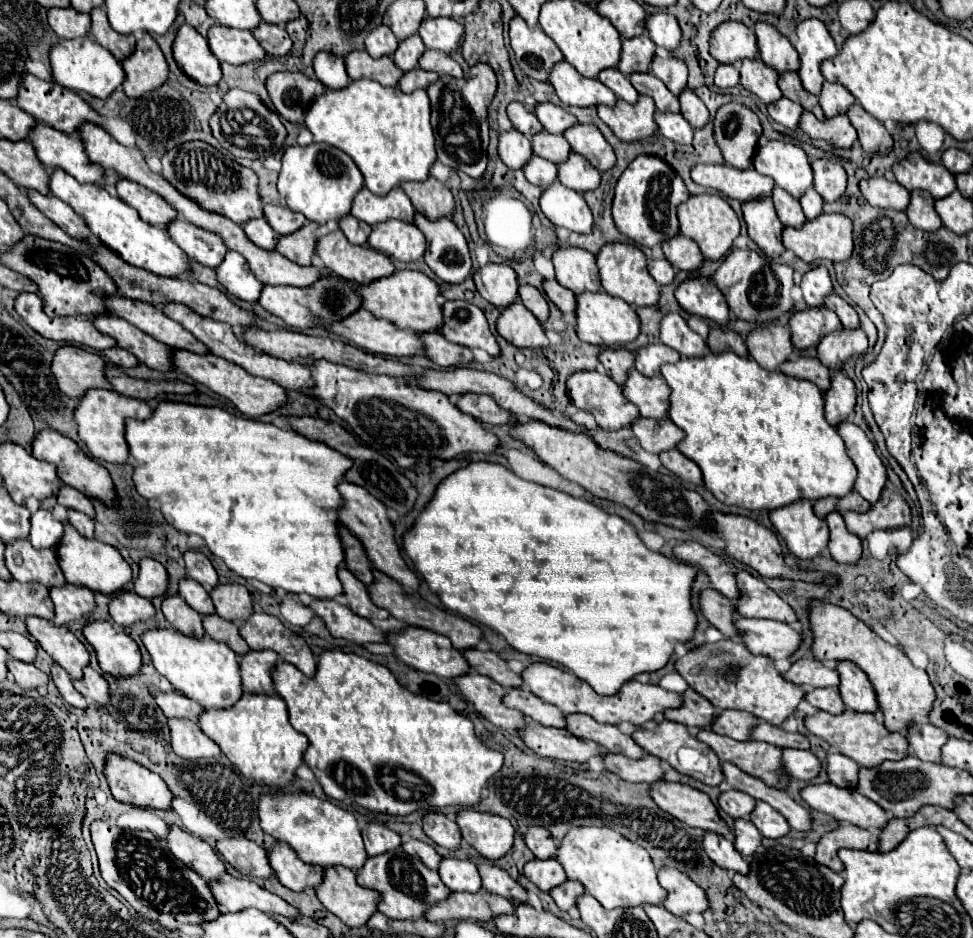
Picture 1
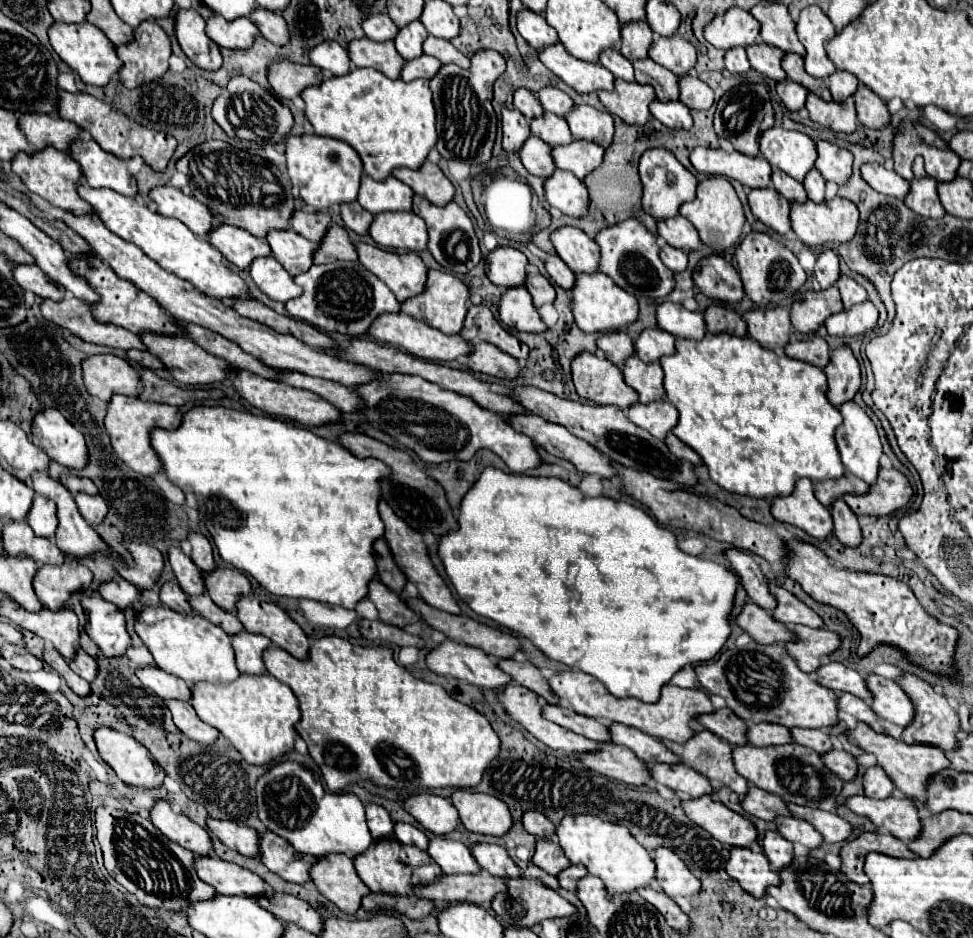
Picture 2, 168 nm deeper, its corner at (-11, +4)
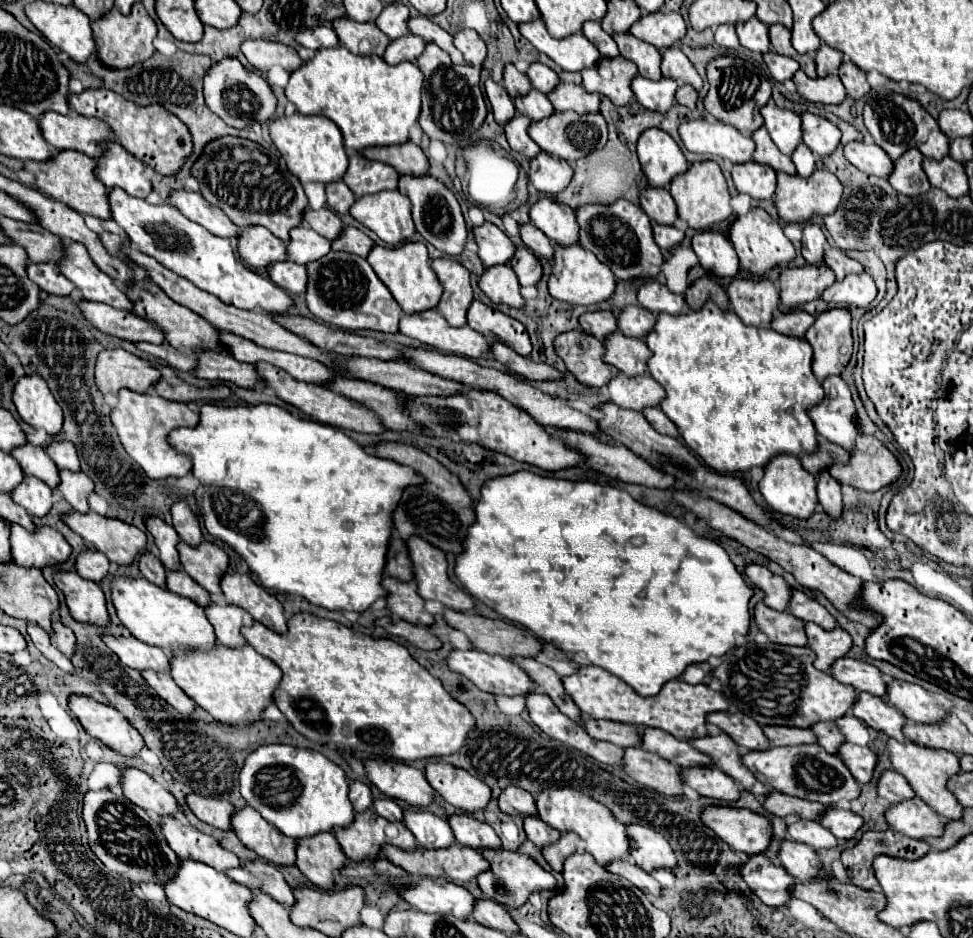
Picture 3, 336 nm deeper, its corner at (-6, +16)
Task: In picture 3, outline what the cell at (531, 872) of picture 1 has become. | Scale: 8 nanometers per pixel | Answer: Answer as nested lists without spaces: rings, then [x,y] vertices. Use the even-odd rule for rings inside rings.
[[[526,816],[524,818],[524,832],[526,832],[528,840],[534,842],[536,846],[540,846],[540,848],[544,848],[546,844],[554,844],[554,842],[560,840],[560,832],[554,832],[554,828],[550,828],[548,824],[544,824],[536,816]]]

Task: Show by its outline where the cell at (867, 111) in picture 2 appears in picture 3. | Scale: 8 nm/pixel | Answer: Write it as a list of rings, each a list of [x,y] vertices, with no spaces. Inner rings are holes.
[[[844,58],[838,74],[840,74],[840,80],[842,80],[842,84],[844,84],[844,88],[846,88],[850,98],[860,100],[870,92],[870,84],[866,80],[866,72],[862,72],[860,68],[854,68],[854,64],[850,64],[850,60]]]

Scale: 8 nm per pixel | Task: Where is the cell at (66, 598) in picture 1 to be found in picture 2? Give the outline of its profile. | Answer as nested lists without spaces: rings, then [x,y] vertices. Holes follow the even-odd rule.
[[[63,562],[59,566],[41,566],[35,574],[35,592],[43,604],[51,610],[59,610],[67,604],[69,596],[87,588],[93,574],[87,566],[75,562]]]

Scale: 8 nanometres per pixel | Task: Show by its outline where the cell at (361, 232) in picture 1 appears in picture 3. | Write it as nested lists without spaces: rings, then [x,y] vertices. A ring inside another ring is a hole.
[[[342,180],[338,184],[328,184],[326,186],[326,196],[328,196],[328,206],[338,214],[348,214],[350,204],[356,202],[352,190]]]

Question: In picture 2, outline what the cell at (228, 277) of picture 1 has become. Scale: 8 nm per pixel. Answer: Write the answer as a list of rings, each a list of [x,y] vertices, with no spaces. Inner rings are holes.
[[[271,256],[257,258],[251,264],[249,274],[255,280],[255,284],[261,288],[261,292],[273,300],[287,302],[291,298],[297,298],[303,292],[303,288],[299,288],[293,282],[293,276]]]

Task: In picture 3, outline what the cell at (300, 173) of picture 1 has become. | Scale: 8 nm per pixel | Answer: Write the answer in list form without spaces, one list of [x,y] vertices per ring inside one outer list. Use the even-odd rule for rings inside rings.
[[[296,112],[294,116],[274,120],[270,124],[270,136],[280,156],[286,160],[286,166],[302,184],[308,182],[330,184],[342,180],[342,176],[346,174],[348,156],[344,150],[344,138],[340,128],[332,120],[326,120],[324,116],[302,116]]]

